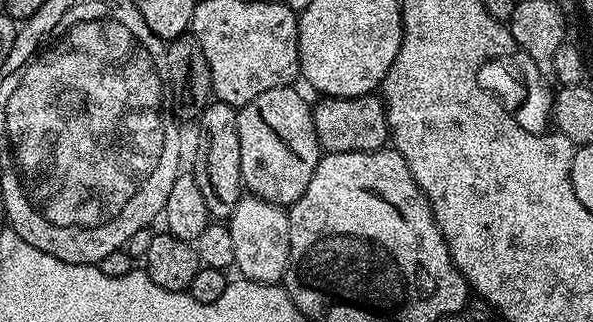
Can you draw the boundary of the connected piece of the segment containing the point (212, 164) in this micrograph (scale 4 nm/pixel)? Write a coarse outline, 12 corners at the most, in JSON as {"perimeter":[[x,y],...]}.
{"perimeter":[[210,101],[191,173],[210,219],[243,196],[238,107]]}

